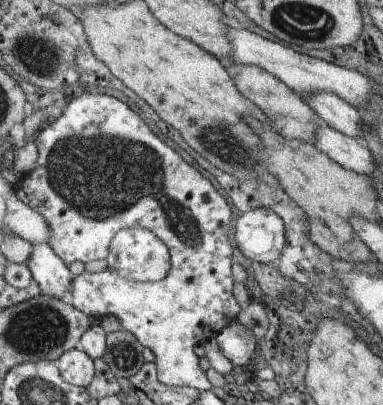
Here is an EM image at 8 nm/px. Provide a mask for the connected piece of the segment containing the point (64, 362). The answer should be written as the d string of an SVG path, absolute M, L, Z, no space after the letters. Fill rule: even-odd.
M79 347L71 349L58 358L63 378L72 385L88 387L95 376L94 359Z

